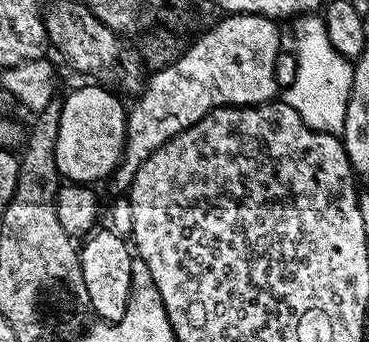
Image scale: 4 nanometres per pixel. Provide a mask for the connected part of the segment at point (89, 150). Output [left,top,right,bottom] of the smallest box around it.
[55,82,126,185]

